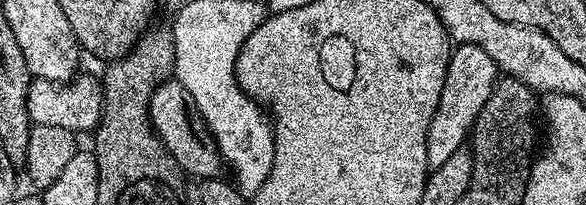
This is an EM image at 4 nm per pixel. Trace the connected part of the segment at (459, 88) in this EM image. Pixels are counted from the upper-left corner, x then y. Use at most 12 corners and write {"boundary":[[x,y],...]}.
{"boundary":[[475,44],[450,53],[427,164],[461,150],[499,77]]}

